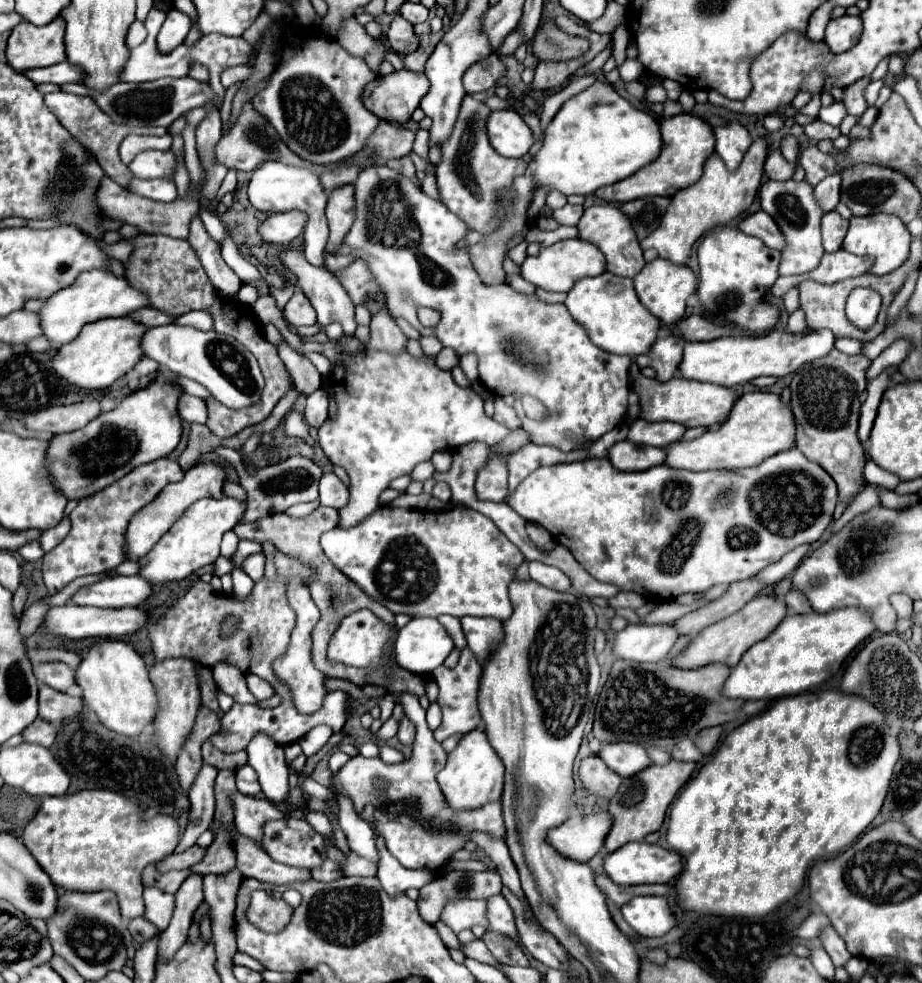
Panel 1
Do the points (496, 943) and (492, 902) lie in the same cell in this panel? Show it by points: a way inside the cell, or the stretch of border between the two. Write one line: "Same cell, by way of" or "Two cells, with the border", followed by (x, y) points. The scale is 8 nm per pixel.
Two cells, with the border (488, 928), (495, 931), (495, 933), (501, 933), (501, 935), (519, 942)

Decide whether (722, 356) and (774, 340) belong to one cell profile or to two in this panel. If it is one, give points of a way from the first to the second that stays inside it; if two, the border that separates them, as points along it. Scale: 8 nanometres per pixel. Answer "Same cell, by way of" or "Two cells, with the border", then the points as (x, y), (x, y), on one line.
Same cell, by way of (746, 346)

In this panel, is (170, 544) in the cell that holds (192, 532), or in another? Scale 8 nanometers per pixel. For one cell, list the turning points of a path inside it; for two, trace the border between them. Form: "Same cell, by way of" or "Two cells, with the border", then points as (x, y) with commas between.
Same cell, by way of (178, 537)

